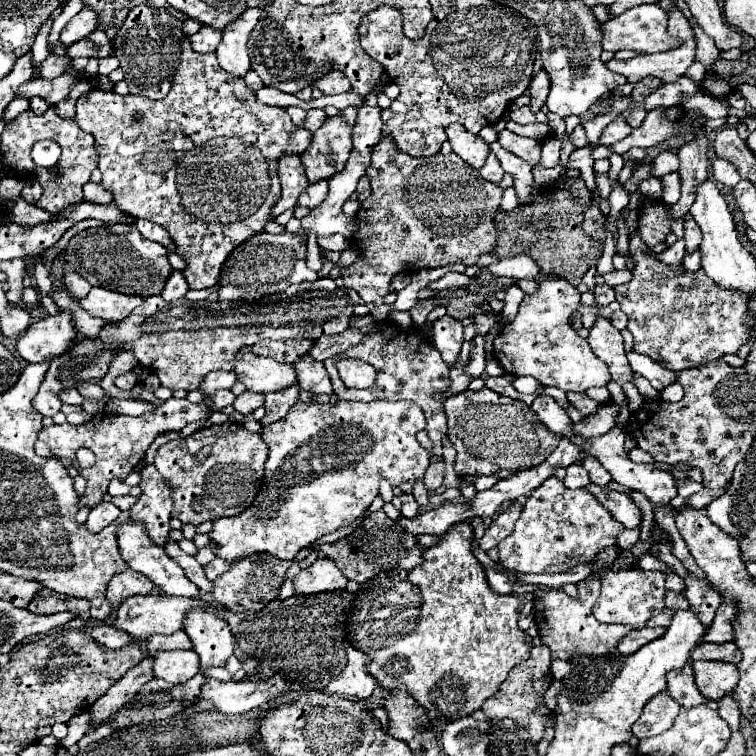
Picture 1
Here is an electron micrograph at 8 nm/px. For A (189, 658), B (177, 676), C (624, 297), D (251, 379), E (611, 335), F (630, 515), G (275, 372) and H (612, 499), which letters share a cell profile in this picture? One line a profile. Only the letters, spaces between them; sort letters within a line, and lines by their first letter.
A B
C
D G
E
F H

